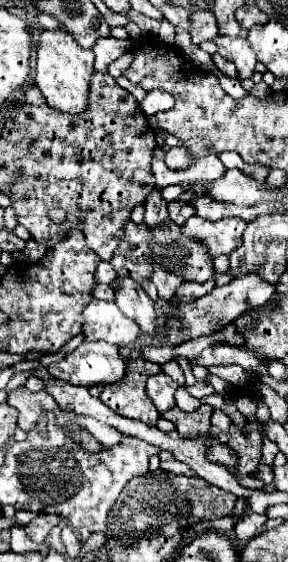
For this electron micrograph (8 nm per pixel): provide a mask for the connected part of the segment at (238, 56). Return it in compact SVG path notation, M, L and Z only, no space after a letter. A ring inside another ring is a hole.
M217 35L213 39L213 43L215 43L219 55L223 55L229 61L235 63L241 81L243 79L249 79L253 75L257 59L255 59L255 53L251 51L251 45L249 45L247 39L243 39L243 37L221 37L221 35Z

